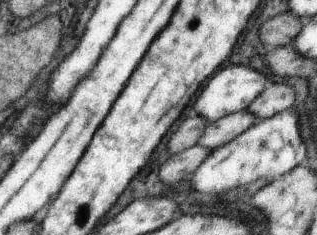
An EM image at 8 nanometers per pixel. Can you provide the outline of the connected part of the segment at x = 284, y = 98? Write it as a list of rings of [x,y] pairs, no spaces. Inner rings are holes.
[[[272,83],[246,109],[256,120],[266,119],[276,115],[286,108],[294,106],[294,92],[288,84]]]

